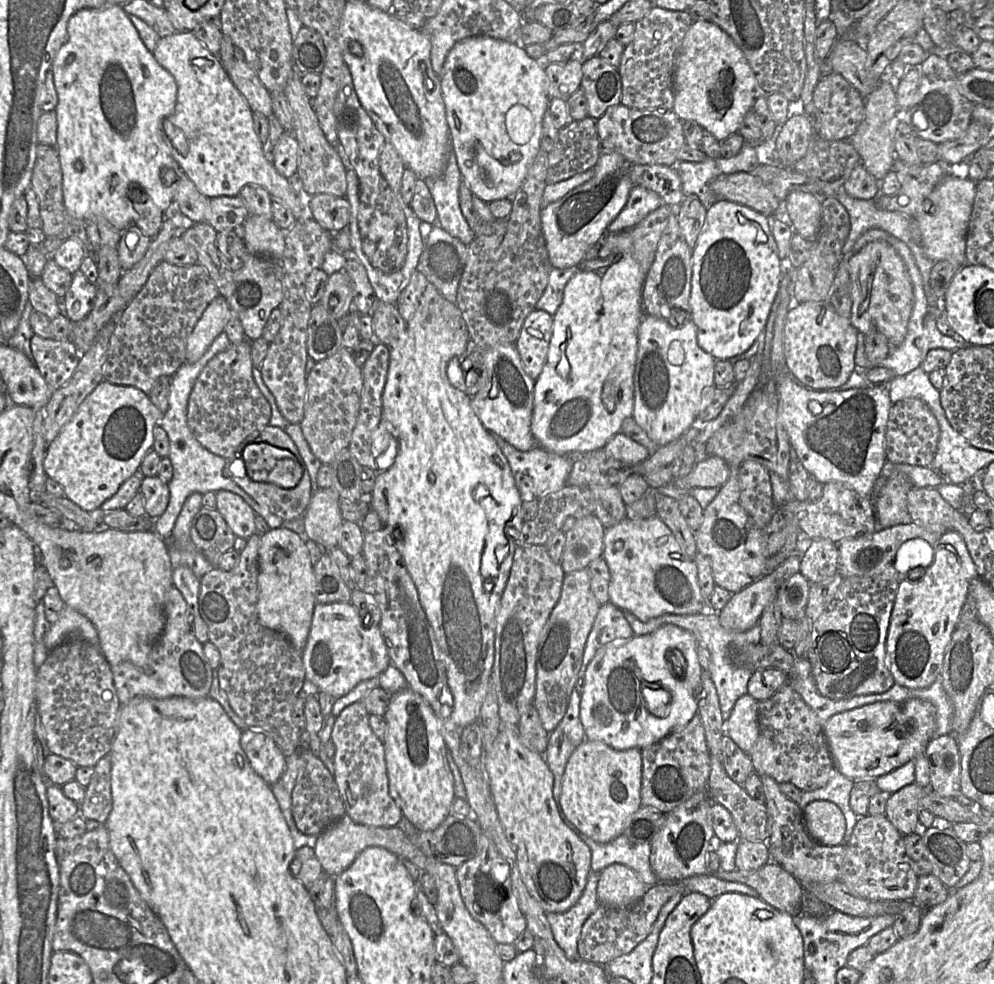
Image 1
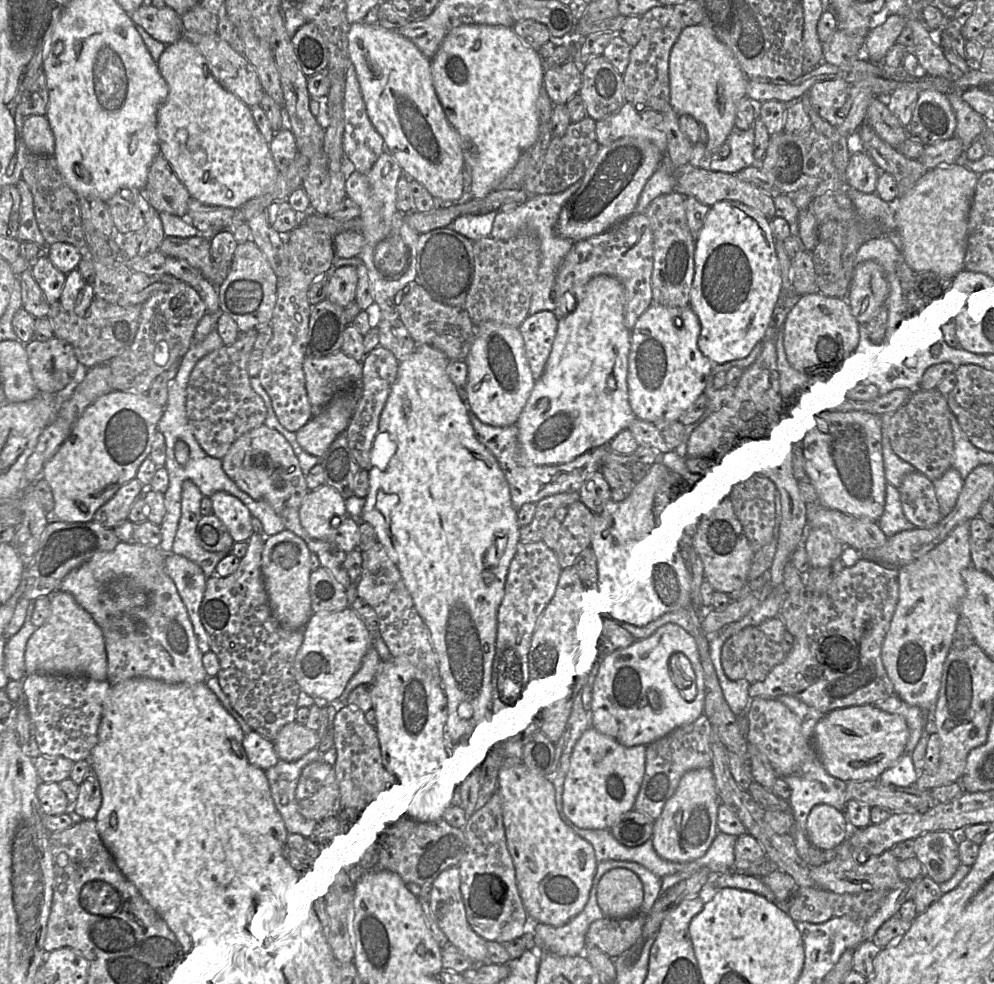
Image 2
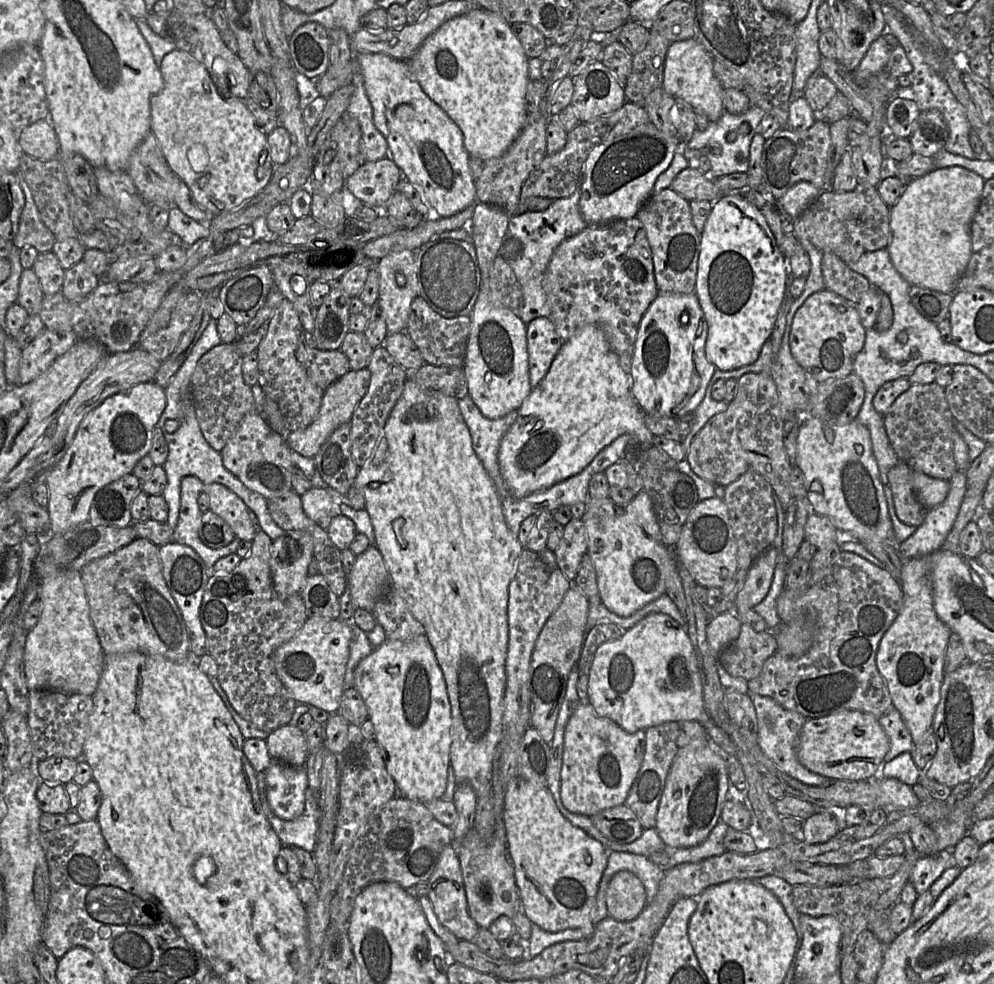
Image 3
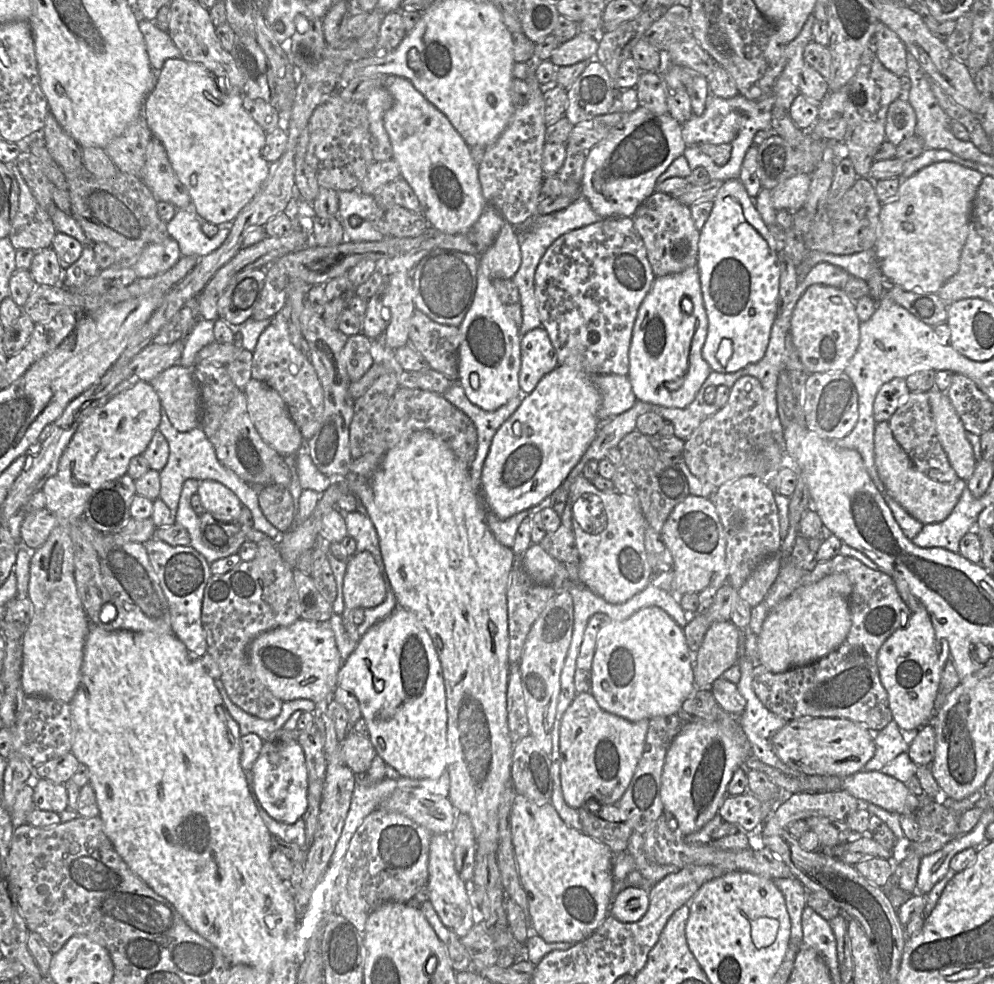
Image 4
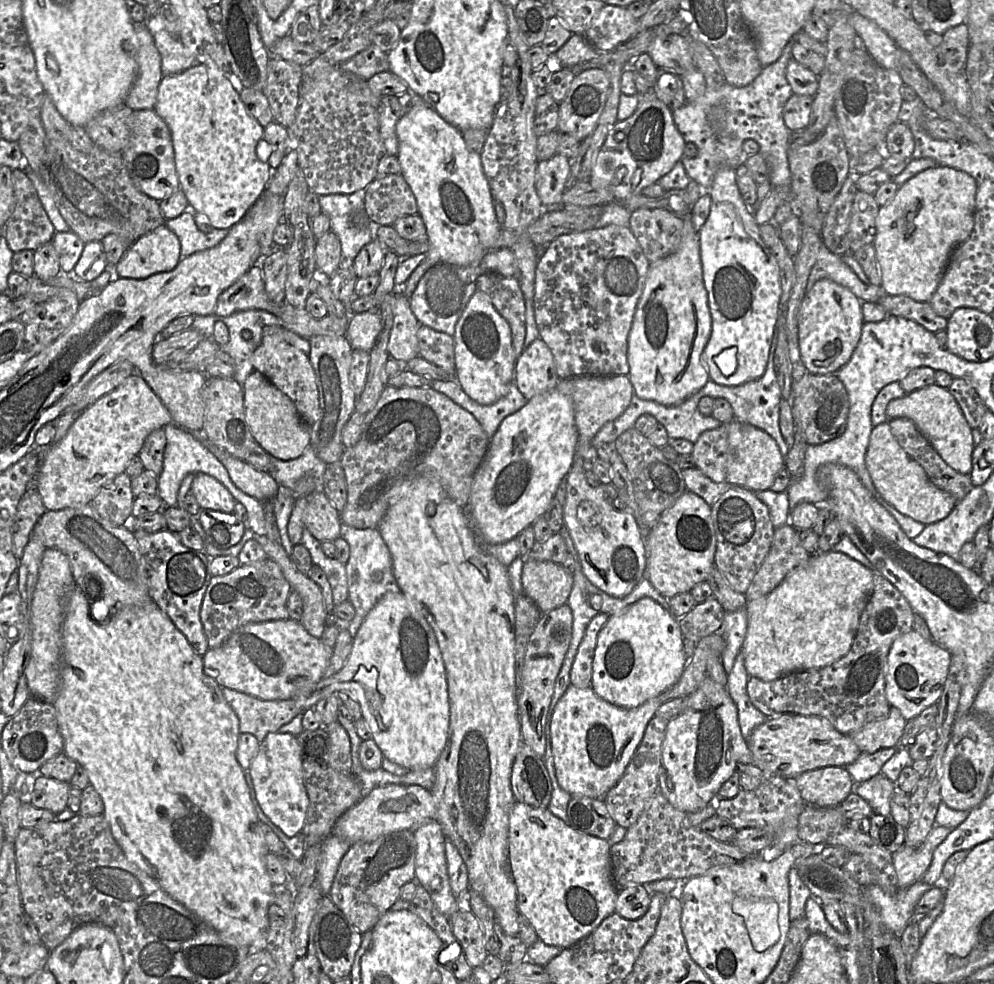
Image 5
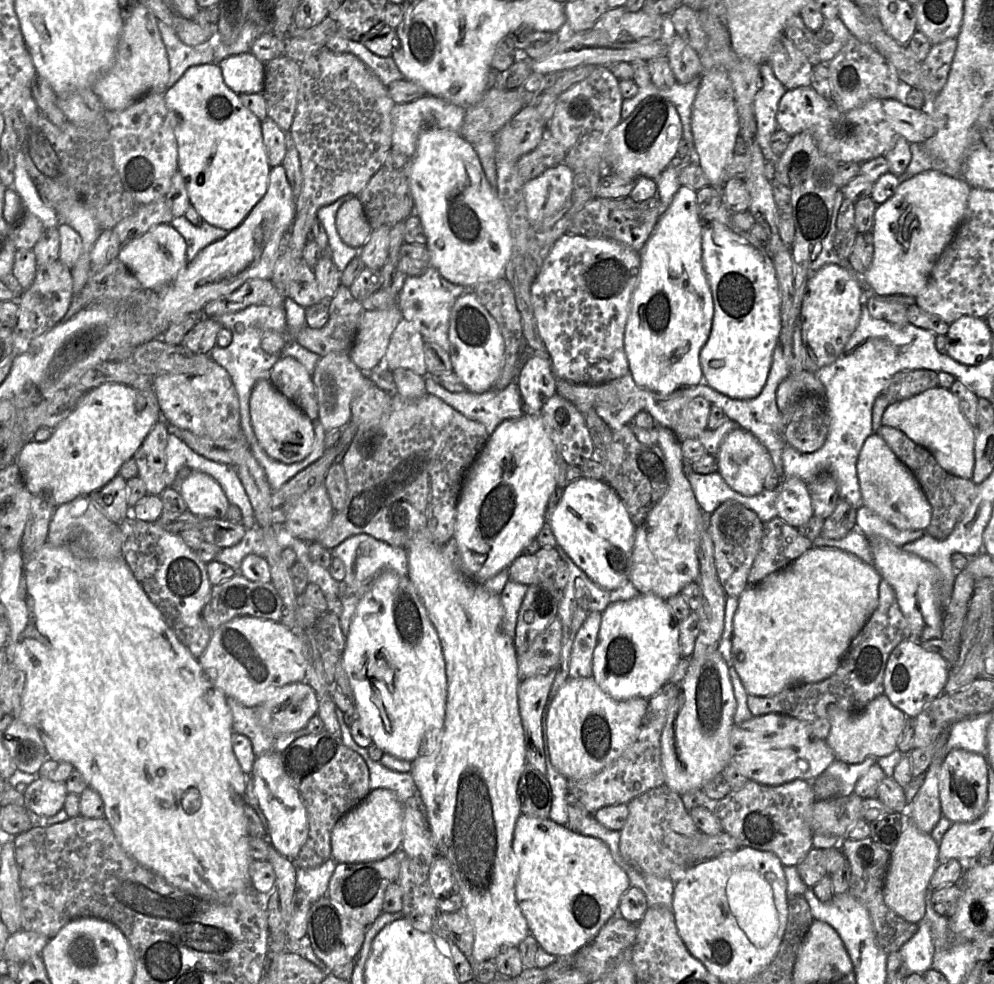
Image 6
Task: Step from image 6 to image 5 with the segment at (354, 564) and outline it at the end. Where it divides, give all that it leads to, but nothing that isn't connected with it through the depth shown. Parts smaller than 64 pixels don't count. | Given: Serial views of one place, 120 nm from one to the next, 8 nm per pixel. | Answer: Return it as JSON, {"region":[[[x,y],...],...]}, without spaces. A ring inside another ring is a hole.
{"region":[[[341,523],[340,537],[345,539],[350,547],[346,575],[348,601],[355,609],[355,616],[348,627],[353,638],[356,636],[364,618],[378,600],[387,592],[400,592],[400,588],[393,574],[391,553],[378,529],[356,529]]]}

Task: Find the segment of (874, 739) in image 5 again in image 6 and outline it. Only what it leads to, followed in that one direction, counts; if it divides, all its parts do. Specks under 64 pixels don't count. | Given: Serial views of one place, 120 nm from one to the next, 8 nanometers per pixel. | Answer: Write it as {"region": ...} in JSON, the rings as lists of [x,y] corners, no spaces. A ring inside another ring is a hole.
{"region":[[[885,694],[875,697],[860,712],[850,712],[831,704],[827,713],[830,731],[826,742],[836,760],[847,763],[859,763],[867,758],[879,758],[895,751],[907,719],[907,715],[894,706]]]}

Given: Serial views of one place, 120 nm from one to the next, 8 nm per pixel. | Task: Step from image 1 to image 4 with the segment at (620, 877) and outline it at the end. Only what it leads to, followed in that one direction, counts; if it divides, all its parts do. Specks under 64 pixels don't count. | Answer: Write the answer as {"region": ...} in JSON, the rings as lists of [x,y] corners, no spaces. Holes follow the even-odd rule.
{"region":[[[627,886],[612,899],[609,912],[623,920],[640,918],[648,907],[648,889],[641,886]]]}

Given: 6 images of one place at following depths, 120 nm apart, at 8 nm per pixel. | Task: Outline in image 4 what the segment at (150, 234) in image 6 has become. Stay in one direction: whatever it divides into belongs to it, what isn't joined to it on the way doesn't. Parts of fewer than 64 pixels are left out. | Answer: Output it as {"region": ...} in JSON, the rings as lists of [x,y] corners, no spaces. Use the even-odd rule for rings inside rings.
{"region":[[[170,237],[162,243],[147,245],[131,268],[137,278],[149,278],[169,270],[180,258],[178,243]]]}

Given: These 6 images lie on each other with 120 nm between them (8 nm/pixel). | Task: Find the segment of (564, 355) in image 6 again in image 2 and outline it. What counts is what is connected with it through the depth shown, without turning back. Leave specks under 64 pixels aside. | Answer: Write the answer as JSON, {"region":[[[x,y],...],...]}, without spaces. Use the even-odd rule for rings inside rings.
{"region":[[[634,213],[606,231],[574,242],[565,256],[554,285],[555,305],[553,312],[558,319],[574,311],[579,299],[579,290],[592,278],[608,275],[618,279],[624,287],[624,322],[632,331],[638,318],[653,303],[651,276],[653,271],[653,232],[644,213]]]}

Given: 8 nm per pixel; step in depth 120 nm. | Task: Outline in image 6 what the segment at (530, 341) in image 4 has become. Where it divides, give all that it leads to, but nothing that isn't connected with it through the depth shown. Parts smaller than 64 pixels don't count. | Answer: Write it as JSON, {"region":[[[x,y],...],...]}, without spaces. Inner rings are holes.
{"region":[[[533,355],[525,363],[517,383],[527,414],[540,414],[549,398],[557,393],[556,379],[547,358]]]}

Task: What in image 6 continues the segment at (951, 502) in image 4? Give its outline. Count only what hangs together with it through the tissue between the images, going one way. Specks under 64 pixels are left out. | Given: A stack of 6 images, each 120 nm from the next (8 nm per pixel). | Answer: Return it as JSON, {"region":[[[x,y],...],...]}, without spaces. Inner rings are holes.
{"region":[[[872,433],[864,442],[856,464],[863,506],[900,530],[925,530],[932,507],[912,471],[901,462],[883,438]]]}

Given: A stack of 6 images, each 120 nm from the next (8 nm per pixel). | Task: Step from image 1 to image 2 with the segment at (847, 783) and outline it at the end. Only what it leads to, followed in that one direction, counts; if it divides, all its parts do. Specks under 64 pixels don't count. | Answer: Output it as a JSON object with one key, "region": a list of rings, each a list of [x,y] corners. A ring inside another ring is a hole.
{"region":[[[816,759],[810,763],[810,768],[806,772],[782,777],[790,788],[789,796],[790,812],[794,819],[794,826],[797,829],[806,831],[806,821],[811,809],[817,804],[828,804],[839,811],[845,811],[846,800],[845,791],[847,782],[831,776],[822,764]]]}

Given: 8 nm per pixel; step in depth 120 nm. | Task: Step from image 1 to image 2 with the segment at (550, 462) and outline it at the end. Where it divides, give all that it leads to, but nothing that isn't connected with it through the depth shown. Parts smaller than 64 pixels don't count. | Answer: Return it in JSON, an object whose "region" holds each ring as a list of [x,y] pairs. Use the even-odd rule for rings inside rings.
{"region":[[[470,413],[470,421],[477,439],[492,453],[502,469],[513,505],[519,514],[530,506],[541,507],[556,499],[583,499],[586,483],[596,473],[602,473],[603,458],[611,451],[610,446],[601,446],[565,464],[537,466],[527,459],[521,449],[517,424],[506,427],[491,426],[481,422],[473,413]]]}

